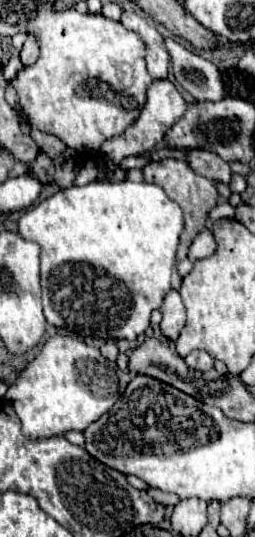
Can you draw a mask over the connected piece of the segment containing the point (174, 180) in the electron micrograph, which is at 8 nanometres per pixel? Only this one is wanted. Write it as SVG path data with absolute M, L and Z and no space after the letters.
M166 158L166 160L160 160L160 162L150 162L150 164L146 164L142 168L142 174L144 174L146 182L158 184L184 212L184 230L180 234L180 244L178 244L178 252L176 252L176 260L180 262L180 260L186 258L188 246L192 244L192 240L196 238L196 234L200 234L204 230L208 212L216 206L218 190L216 190L216 186L214 186L212 180L196 174L186 162L176 160L176 158Z

